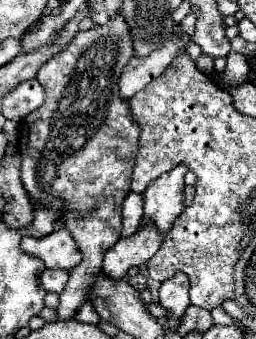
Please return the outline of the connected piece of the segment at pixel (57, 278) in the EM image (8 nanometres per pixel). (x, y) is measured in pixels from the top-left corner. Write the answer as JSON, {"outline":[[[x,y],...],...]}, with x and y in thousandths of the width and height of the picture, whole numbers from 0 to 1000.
{"outline":[[[172,794],[164,811],[156,811],[156,829],[164,829],[164,847],[180,858],[211,858],[211,864],[234,864],[266,829],[266,799],[250,794]]]}

